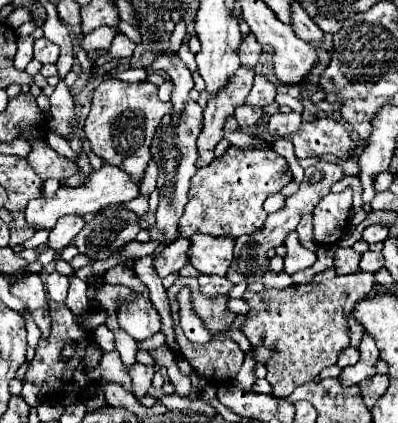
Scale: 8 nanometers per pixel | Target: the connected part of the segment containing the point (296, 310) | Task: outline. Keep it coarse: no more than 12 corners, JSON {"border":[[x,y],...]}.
{"border":[[358,271],[246,291],[240,331],[284,399],[350,347]]}

